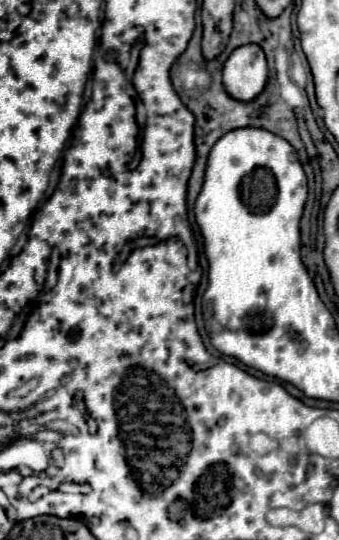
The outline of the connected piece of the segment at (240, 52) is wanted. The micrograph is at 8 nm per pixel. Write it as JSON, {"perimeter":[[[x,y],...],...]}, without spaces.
{"perimeter":[[[243,44],[231,52],[223,66],[223,86],[239,100],[255,98],[267,82],[267,62],[261,46]]]}

